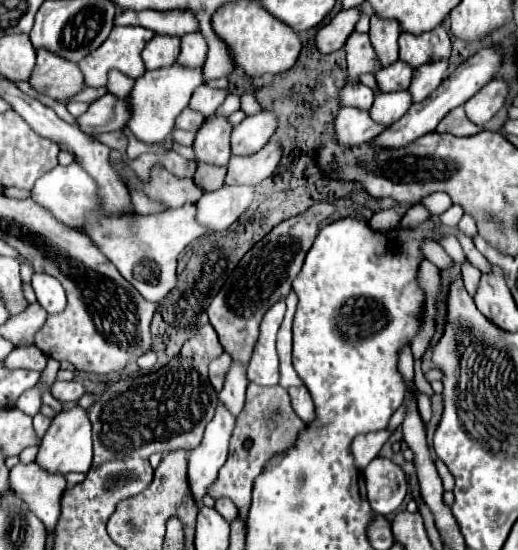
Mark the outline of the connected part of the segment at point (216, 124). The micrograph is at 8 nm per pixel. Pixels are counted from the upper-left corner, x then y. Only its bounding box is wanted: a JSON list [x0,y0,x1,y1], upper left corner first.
[192,117,230,165]

